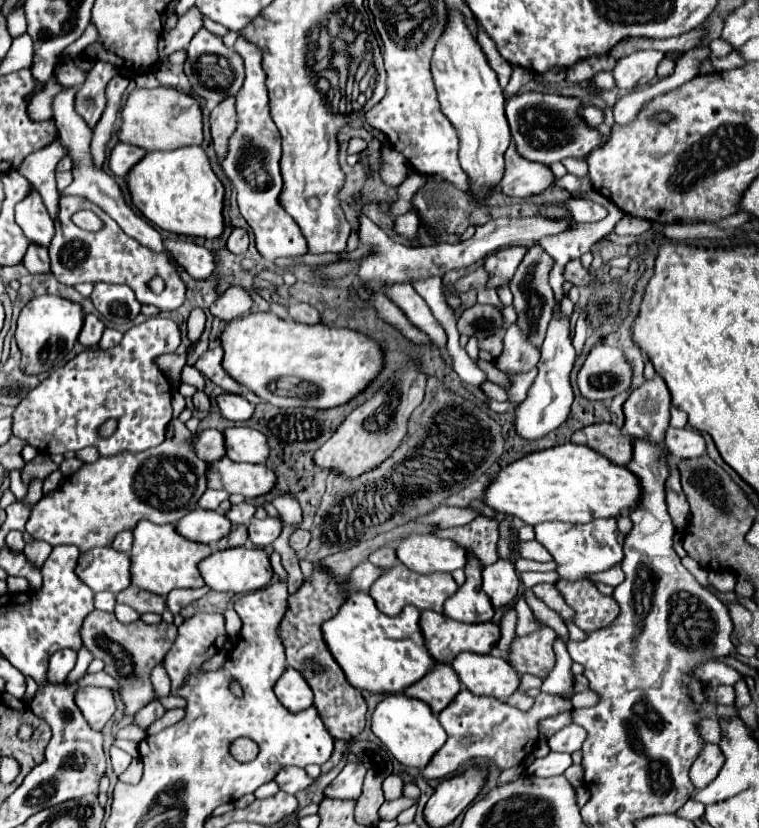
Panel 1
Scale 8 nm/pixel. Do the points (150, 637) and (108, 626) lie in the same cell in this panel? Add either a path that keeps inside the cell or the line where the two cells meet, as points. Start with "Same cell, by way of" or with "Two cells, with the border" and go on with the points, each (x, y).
Same cell, by way of (147, 645)

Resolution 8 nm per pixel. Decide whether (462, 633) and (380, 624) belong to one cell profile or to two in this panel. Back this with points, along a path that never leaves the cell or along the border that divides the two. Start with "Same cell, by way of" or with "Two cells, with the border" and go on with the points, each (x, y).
Two cells, with the border (420, 612), (419, 625), (425, 642), (425, 647), (427, 648), (429, 655), (431, 655), (431, 657), (436, 661), (436, 663)

